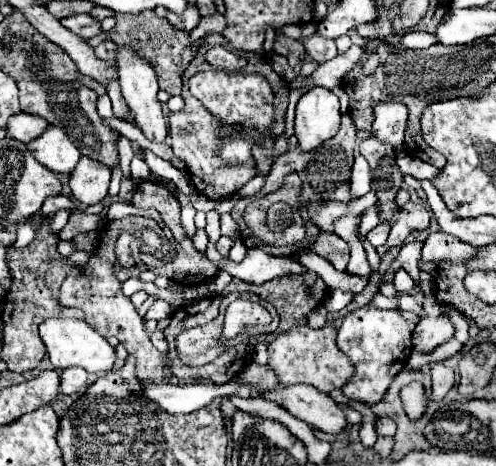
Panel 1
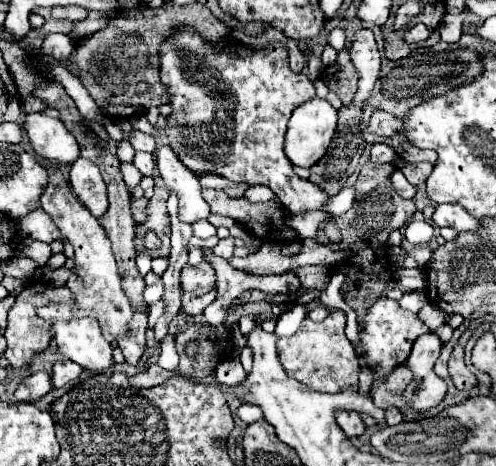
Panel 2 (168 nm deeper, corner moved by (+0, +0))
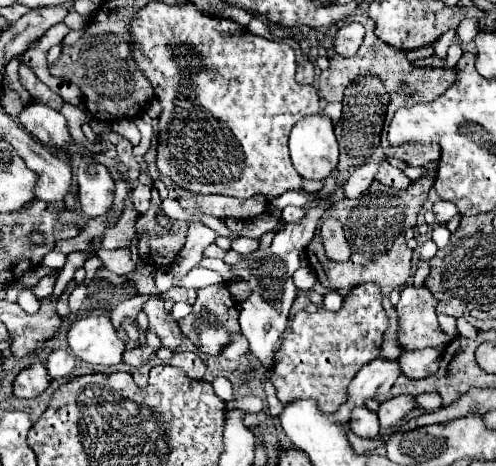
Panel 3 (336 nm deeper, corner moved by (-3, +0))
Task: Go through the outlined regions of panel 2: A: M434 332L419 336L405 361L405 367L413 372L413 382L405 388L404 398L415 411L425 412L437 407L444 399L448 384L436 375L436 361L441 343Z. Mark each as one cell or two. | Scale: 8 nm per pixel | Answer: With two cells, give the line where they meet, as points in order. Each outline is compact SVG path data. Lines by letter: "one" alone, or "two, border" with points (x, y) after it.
A: one

